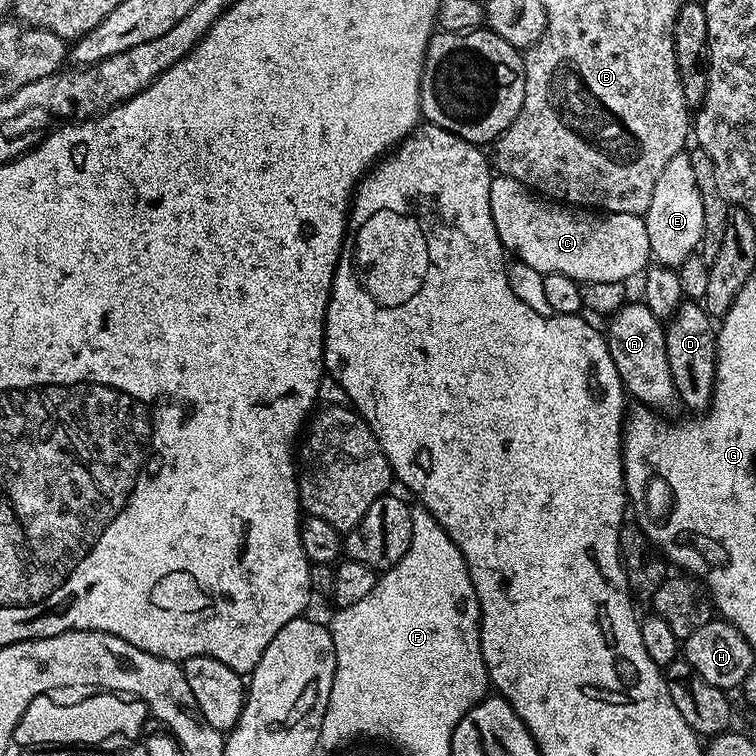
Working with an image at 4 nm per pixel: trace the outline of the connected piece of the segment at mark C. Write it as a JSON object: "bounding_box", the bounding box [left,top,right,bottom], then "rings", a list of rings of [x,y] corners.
{"bounding_box":[490,175,652,283],"rings":[[[493,175],[490,182],[490,214],[494,218],[494,230],[509,253],[517,261],[532,266],[540,273],[566,274],[584,283],[628,282],[631,276],[638,277],[652,260],[650,234],[646,234],[643,216],[629,212],[605,212],[589,210],[583,206],[569,206],[549,200],[509,176]]]}

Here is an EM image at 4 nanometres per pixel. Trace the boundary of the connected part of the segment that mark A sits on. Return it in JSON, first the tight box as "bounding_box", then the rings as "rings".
{"bounding_box":[606,300,677,410],"rings":[[[632,300],[612,314],[609,322],[608,328],[606,327],[607,348],[610,350],[610,356],[627,395],[637,403],[645,404],[654,410],[664,410],[660,408],[664,408],[672,402],[674,404],[677,399],[676,387],[673,375],[670,374],[669,359],[666,358],[665,327],[660,319],[650,312],[643,301],[633,302]]]}

